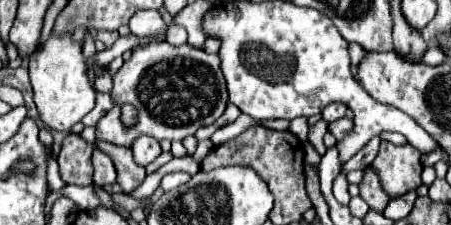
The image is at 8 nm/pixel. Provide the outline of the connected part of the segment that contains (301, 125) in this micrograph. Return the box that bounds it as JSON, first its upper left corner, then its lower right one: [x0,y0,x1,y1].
[289,117,309,142]

